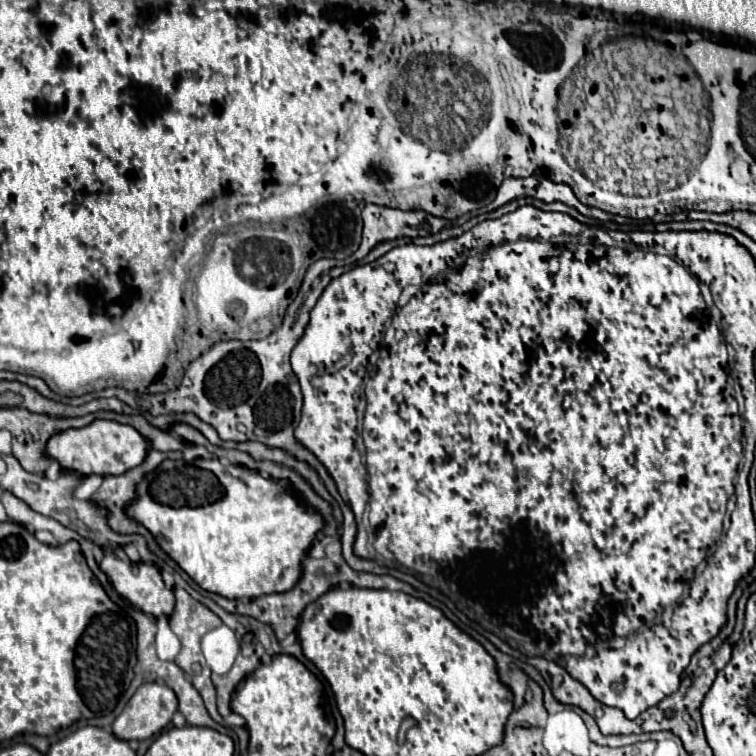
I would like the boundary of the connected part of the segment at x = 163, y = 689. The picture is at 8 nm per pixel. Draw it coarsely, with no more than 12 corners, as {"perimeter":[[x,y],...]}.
{"perimeter":[[144,683],[112,723],[120,739],[158,735],[178,709],[168,685]]}

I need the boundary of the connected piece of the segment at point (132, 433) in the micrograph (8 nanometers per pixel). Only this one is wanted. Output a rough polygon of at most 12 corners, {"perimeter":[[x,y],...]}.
{"perimeter":[[116,421],[50,439],[46,453],[80,475],[138,467],[150,439]]}

